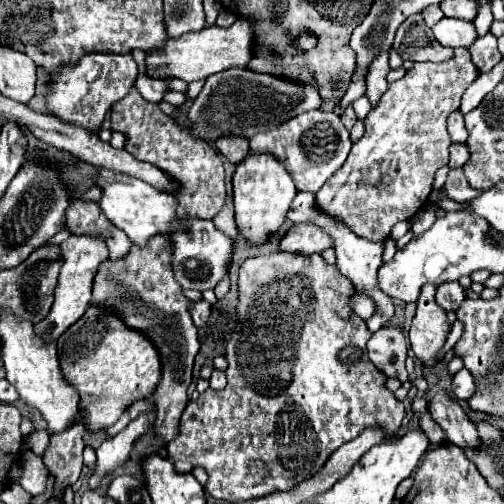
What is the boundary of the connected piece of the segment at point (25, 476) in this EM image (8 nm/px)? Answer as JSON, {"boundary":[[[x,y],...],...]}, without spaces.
{"boundary":[[[27,448],[27,450],[23,452],[22,463],[23,472],[19,484],[21,484],[27,492],[31,492],[33,496],[39,494],[39,492],[44,492],[49,472],[42,458],[37,456],[37,454],[33,454],[33,452]]]}

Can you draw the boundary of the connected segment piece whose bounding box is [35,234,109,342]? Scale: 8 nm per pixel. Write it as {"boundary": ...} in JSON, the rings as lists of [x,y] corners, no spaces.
{"boundary":[[[81,234],[81,236],[67,238],[61,244],[61,258],[63,258],[63,268],[61,268],[61,274],[59,274],[59,284],[55,288],[55,302],[53,302],[47,318],[43,318],[39,324],[35,324],[37,336],[43,338],[45,342],[59,340],[61,334],[85,314],[85,310],[91,302],[93,278],[95,278],[99,266],[109,258],[109,248],[105,244],[105,238]]]}

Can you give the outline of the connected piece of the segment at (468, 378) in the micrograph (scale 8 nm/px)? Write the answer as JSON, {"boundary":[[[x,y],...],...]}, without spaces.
{"boundary":[[[461,368],[455,376],[453,376],[453,384],[451,384],[451,394],[459,400],[469,400],[475,394],[475,378],[467,368]]]}

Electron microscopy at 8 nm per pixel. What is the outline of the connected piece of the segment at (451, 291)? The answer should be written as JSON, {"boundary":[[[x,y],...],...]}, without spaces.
{"boundary":[[[449,282],[437,288],[437,302],[441,302],[447,312],[457,310],[465,298],[467,298],[465,288],[459,282]]]}

